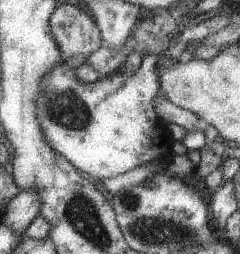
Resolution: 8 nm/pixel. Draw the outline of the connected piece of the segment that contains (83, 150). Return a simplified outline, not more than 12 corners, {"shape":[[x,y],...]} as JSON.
{"shape":[[60,61],[39,103],[48,143],[95,181],[165,171],[175,141],[136,75],[78,81]]}

